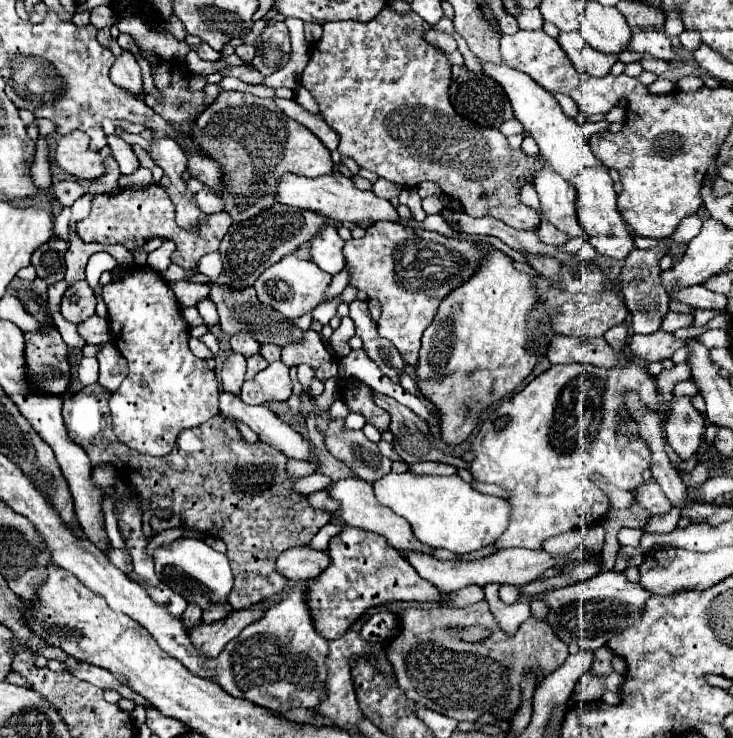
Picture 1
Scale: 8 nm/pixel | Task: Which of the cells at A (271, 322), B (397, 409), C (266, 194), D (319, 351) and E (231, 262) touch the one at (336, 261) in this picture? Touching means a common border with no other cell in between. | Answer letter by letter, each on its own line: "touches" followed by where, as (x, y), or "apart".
A: apart
B: apart
C: apart
D: apart
E: touches (318, 233)

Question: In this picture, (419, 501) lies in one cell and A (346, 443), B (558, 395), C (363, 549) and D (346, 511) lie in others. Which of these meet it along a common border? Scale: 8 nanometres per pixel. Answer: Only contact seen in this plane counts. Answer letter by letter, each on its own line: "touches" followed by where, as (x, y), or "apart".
A: touches (381, 478)
B: touches (508, 521)
C: apart
D: touches (395, 513)

